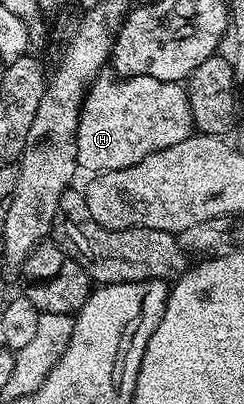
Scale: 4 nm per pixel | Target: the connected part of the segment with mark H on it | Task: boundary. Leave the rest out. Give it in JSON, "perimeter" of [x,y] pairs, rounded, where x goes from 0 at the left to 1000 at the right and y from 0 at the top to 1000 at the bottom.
{"perimeter":[[[410,186],[365,210],[361,230],[344,238],[344,260],[328,267],[311,403],[332,421],[365,418],[365,431],[377,433],[484,423],[598,394],[598,384],[631,374],[664,374],[680,364],[713,364],[713,354],[746,354],[791,337],[791,329],[770,225],[750,208],[611,191],[488,193],[471,186]]]}

